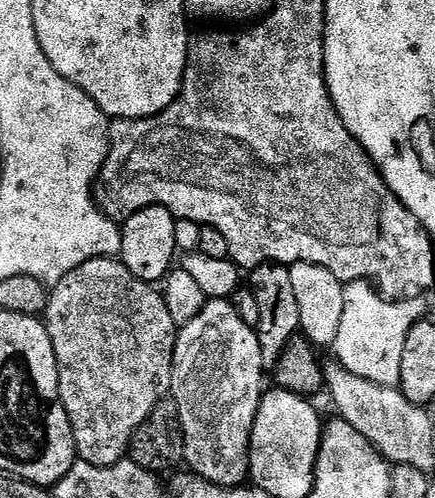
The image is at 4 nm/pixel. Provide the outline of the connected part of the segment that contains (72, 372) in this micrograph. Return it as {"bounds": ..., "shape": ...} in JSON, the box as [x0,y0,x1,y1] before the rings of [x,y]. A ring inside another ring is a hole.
{"bounds":[43,257,179,467],"shape":[[[98,257],[88,259],[83,265],[71,269],[71,273],[67,273],[58,283],[52,284],[51,290],[48,292],[48,303],[43,312],[43,322],[51,337],[51,345],[55,349],[55,361],[59,369],[59,395],[61,403],[65,406],[65,415],[67,420],[69,419],[69,427],[73,430],[73,443],[77,446],[78,453],[81,454],[78,455],[80,462],[91,463],[100,467],[110,467],[121,462],[129,454],[129,442],[135,433],[135,429],[139,429],[139,425],[143,425],[143,421],[149,416],[151,409],[155,409],[155,405],[166,398],[171,391],[173,354],[177,344],[179,325],[171,317],[171,313],[167,313],[164,294],[154,284],[135,277],[131,273],[131,269],[127,269],[127,265],[121,263],[120,258]]]}

